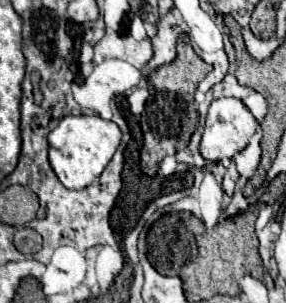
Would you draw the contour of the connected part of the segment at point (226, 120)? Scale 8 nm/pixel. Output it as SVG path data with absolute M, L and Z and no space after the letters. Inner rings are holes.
M217 99L209 107L201 155L209 161L231 159L247 147L257 127L257 119L239 99Z

